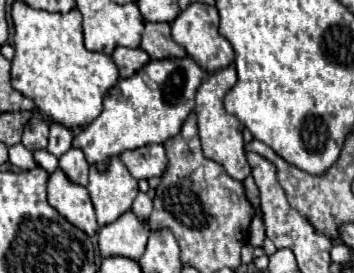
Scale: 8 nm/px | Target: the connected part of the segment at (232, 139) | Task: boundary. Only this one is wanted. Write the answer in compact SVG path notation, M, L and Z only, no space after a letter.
M234 66L222 68L210 76L206 76L196 92L196 114L198 114L198 130L200 130L200 140L202 140L202 152L208 160L214 160L224 166L224 170L234 178L234 180L244 180L250 174L250 166L246 162L244 154L244 140L242 140L242 124L236 116L228 114L224 110L224 96L226 92L236 84L236 70Z

